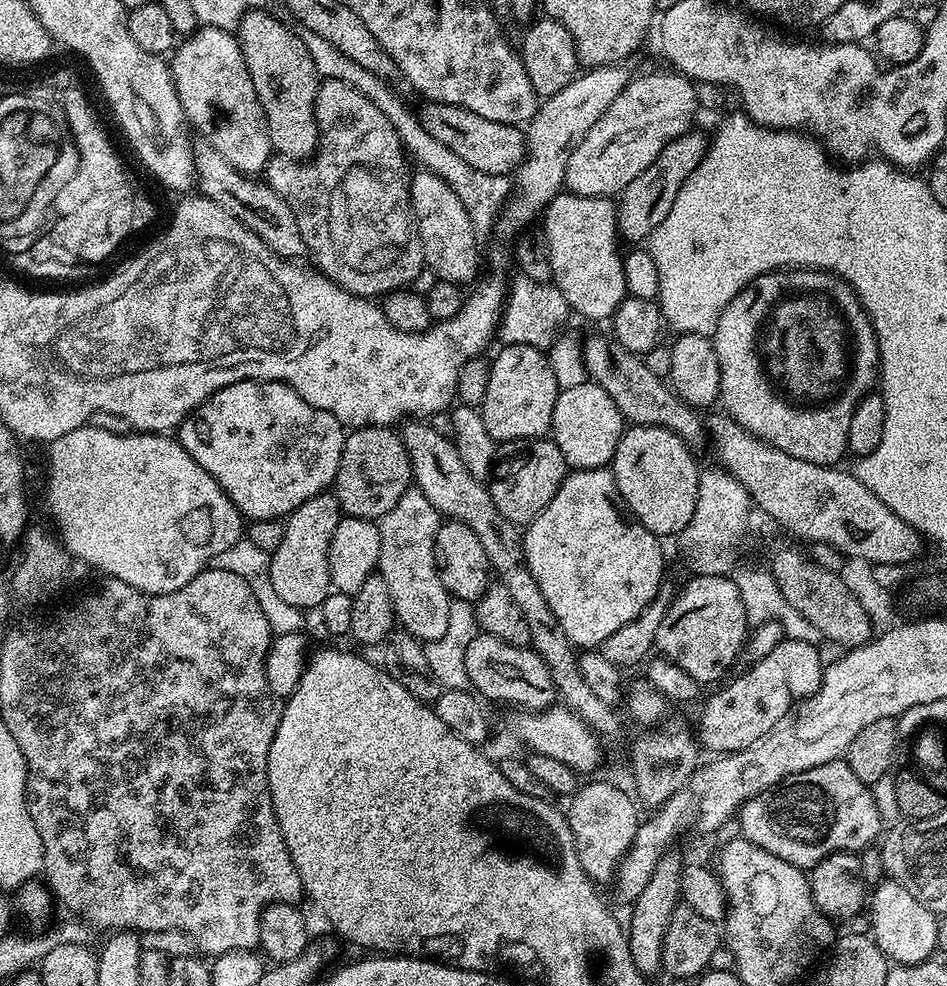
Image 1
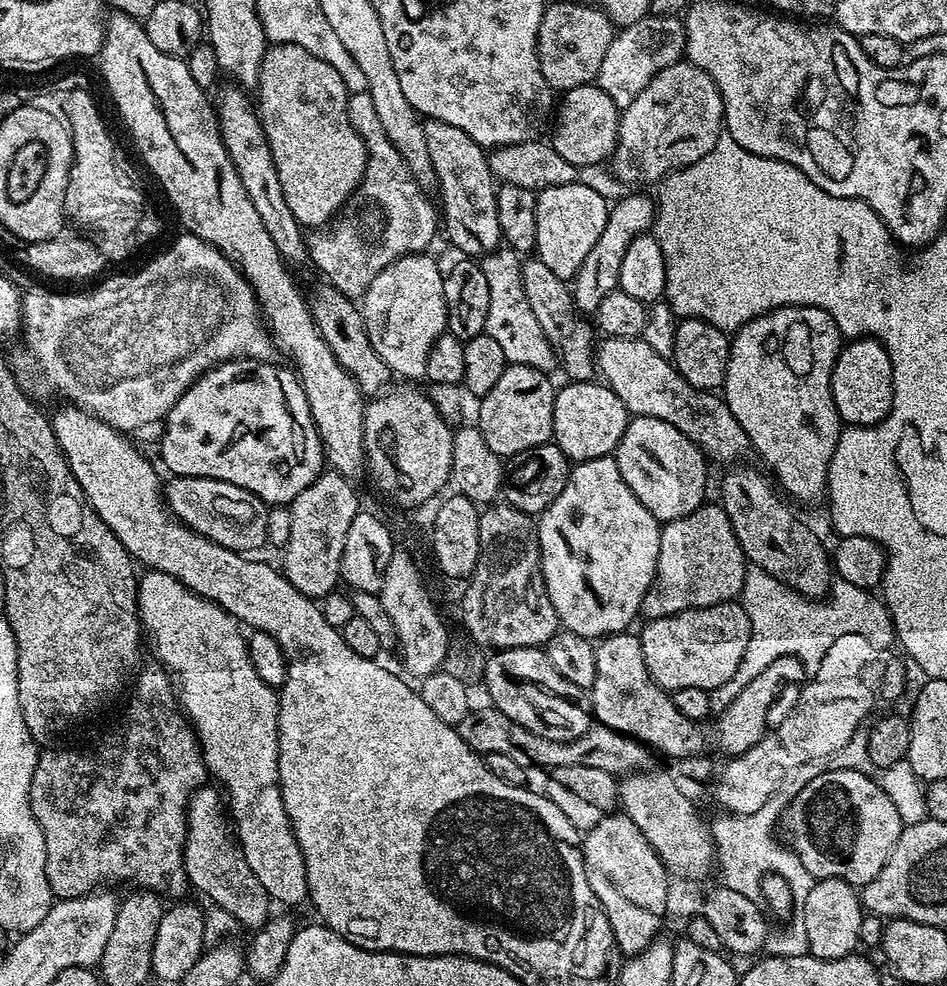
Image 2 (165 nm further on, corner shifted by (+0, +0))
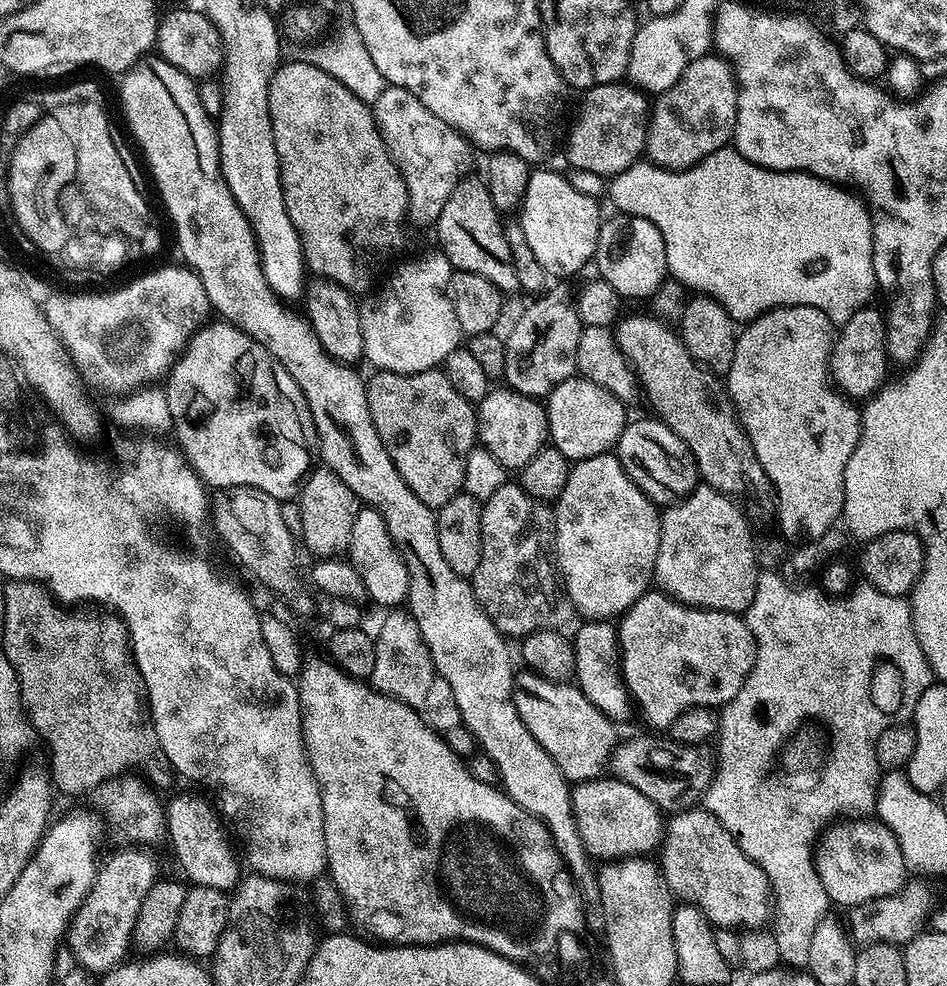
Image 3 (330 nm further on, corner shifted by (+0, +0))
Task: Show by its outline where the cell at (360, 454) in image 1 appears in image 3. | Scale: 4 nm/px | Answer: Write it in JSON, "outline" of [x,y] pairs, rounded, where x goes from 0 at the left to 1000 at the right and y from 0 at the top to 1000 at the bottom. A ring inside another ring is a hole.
{"outline":[[[468,375],[439,376],[437,378],[412,378],[394,376],[388,382],[389,411],[391,424],[395,428],[395,436],[399,436],[399,444],[403,444],[403,452],[408,452],[408,460],[412,469],[424,481],[429,493],[450,509],[457,517],[464,517],[475,505],[487,502],[492,481],[492,465],[504,453],[503,415],[499,407],[488,404],[479,391],[475,391],[475,383]]]}

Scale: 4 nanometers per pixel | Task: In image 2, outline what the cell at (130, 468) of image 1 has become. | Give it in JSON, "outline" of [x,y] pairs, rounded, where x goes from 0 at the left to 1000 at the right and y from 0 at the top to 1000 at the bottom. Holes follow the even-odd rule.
{"outline":[[[182,483],[178,488],[171,495],[175,514],[204,540],[230,550],[230,554],[239,554],[259,562],[265,561],[265,556],[280,555],[283,552],[282,523],[285,515],[278,507],[264,501],[264,497],[212,483]]]}

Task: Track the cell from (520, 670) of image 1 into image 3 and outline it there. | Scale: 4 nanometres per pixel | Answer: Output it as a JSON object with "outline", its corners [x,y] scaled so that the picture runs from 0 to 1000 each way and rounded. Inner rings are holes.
{"outline":[[[556,680],[550,683],[543,690],[543,716],[551,732],[555,732],[555,740],[560,740],[568,757],[585,769],[596,790],[618,793],[637,788],[653,756],[652,735],[628,718],[607,693],[578,690]]]}

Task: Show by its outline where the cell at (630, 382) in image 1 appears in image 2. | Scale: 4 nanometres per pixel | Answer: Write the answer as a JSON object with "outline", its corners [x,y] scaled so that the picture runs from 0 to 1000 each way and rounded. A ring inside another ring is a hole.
{"outline":[[[569,262],[554,263],[549,272],[551,293],[555,296],[568,330],[590,362],[590,372],[600,380],[601,386],[625,385],[630,380],[625,345],[627,333],[622,326],[622,330],[617,326],[620,324],[616,319],[609,317],[601,285],[589,282],[589,278],[585,278],[585,274],[581,274],[581,270],[577,270],[577,266]]]}

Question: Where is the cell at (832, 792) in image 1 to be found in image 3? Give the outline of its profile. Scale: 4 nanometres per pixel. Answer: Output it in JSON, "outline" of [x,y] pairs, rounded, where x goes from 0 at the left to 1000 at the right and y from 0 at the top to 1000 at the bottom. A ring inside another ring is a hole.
{"outline":[[[920,831],[903,832],[906,833],[885,841],[884,844],[875,843],[869,849],[861,868],[864,890],[880,918],[903,919],[944,909],[956,900],[960,891],[958,888],[961,888],[961,881],[956,876],[948,854],[942,849],[942,845],[928,834],[920,836],[917,833]]]}

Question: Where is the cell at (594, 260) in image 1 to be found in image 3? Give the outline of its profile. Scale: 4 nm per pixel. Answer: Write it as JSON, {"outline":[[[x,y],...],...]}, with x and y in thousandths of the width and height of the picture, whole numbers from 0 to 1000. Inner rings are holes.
{"outline":[[[563,173],[560,185],[555,189],[555,197],[547,212],[547,225],[555,237],[555,245],[560,245],[560,254],[564,254],[564,262],[572,269],[572,274],[580,281],[604,280],[612,276],[617,271],[626,267],[629,251],[631,249],[631,237],[636,226],[634,219],[634,207],[627,201],[619,197],[610,197],[606,193],[603,182],[599,177],[590,178],[587,174]]]}

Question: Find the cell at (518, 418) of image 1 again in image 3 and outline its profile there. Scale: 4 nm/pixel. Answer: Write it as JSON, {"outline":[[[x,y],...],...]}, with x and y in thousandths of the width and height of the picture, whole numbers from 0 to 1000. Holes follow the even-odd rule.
{"outline":[[[535,391],[524,392],[502,411],[503,441],[509,453],[517,456],[532,475],[548,477],[564,465],[564,460],[568,460],[570,454],[576,453],[580,445],[579,415],[565,402],[552,402]]]}

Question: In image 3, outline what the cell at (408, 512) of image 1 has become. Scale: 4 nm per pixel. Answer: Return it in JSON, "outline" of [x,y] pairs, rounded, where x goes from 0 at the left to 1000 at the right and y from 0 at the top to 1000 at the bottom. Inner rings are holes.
{"outline":[[[414,619],[410,621],[404,638],[396,648],[395,680],[391,687],[392,697],[413,710],[423,710],[432,718],[442,719],[452,702],[454,692],[459,688],[460,676],[456,674],[454,659],[430,620]]]}

